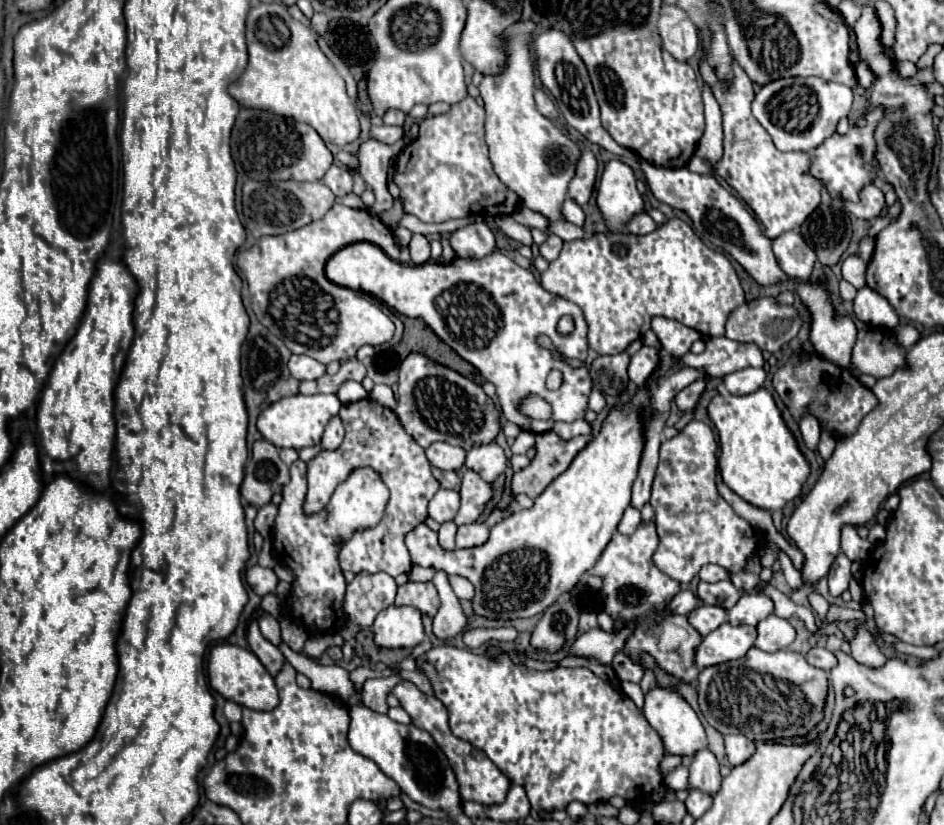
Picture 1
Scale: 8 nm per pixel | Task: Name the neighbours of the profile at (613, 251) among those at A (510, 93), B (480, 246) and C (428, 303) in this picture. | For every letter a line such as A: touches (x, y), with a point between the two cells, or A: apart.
A: touches (573, 239)
B: apart
C: touches (568, 301)

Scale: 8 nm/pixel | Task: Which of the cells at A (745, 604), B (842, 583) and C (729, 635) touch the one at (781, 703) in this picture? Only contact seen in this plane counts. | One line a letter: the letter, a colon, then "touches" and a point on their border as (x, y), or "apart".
A: apart
B: apart
C: touches (727, 661)

